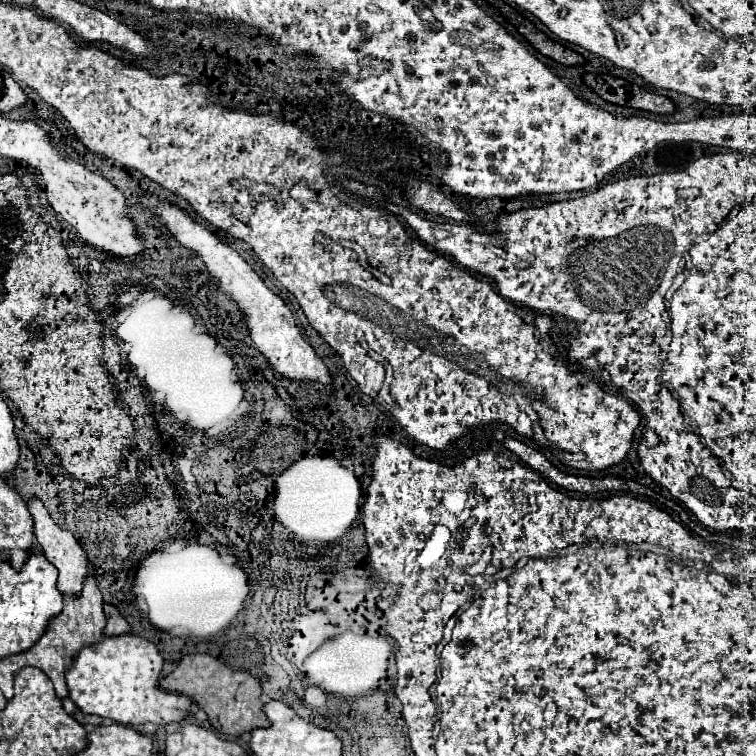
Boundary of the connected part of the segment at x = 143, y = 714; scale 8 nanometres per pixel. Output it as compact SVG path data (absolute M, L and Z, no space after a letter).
M131 633L105 637L99 645L81 649L79 657L75 657L75 663L67 671L69 697L83 713L123 725L181 723L191 709L191 701L185 695L167 693L159 687L163 665L163 655L143 637Z

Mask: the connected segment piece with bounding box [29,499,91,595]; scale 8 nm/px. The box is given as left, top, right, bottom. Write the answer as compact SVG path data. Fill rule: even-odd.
M39 499L29 501L29 511L35 519L35 539L41 547L41 551L43 551L43 555L47 557L47 561L53 563L59 571L59 583L57 583L59 593L61 595L79 595L81 589L83 589L83 581L91 573L91 563L87 559L87 553L81 549L81 545L77 543L77 539L69 531L63 531L61 527L57 527L53 523L53 519L49 517L47 509L43 507L43 503Z

